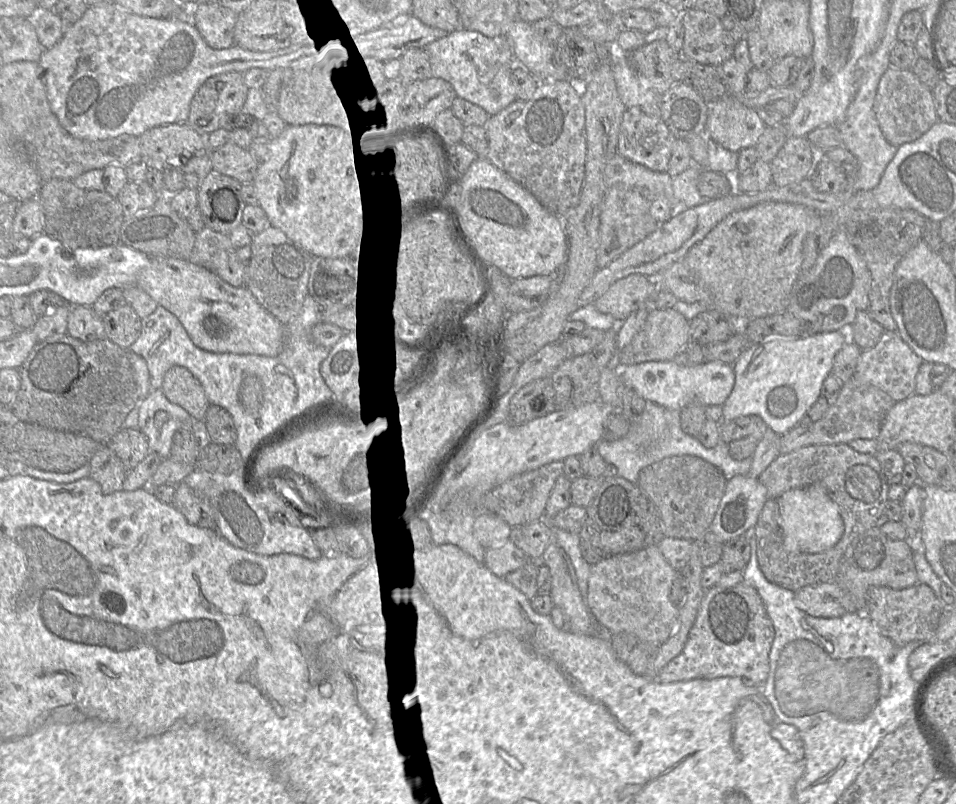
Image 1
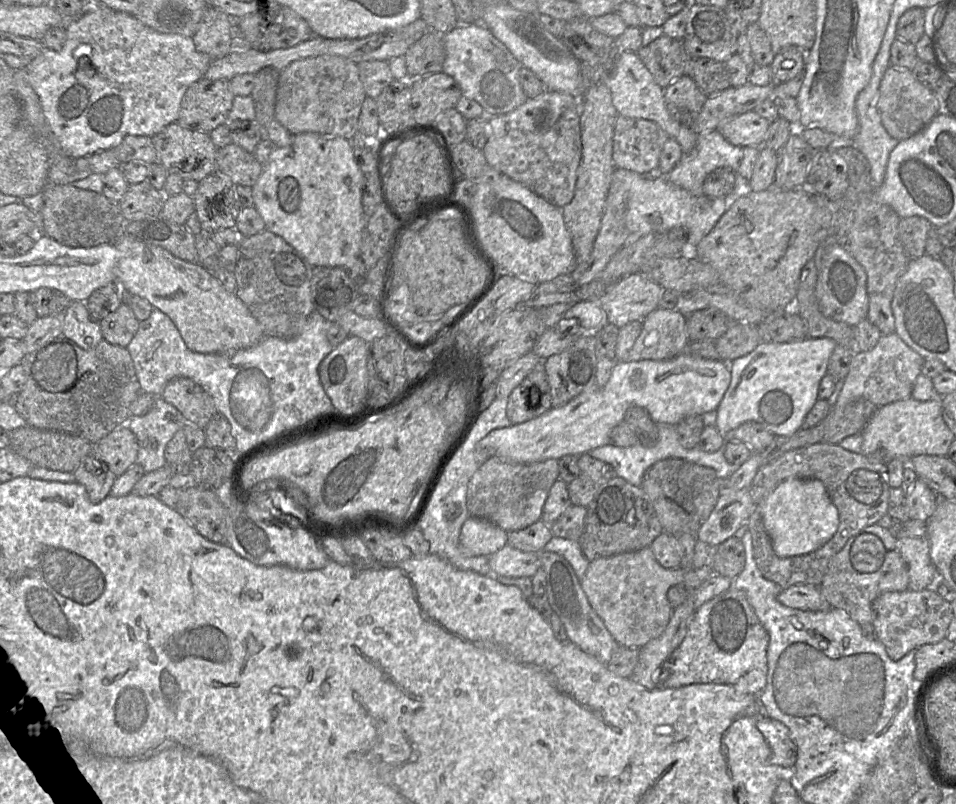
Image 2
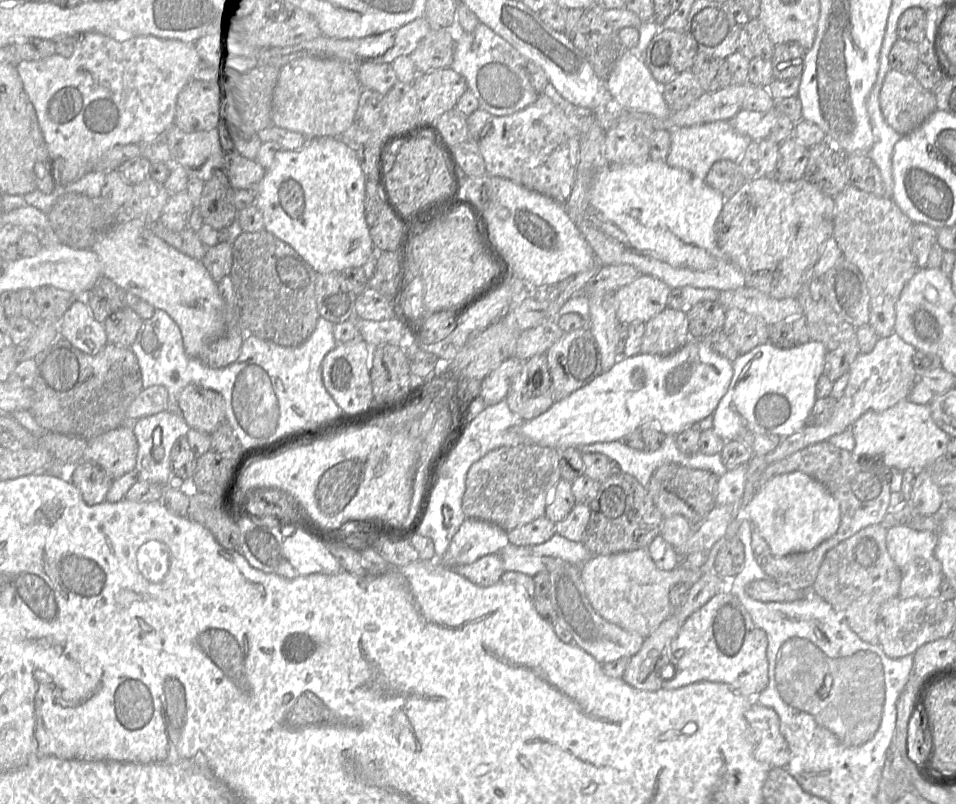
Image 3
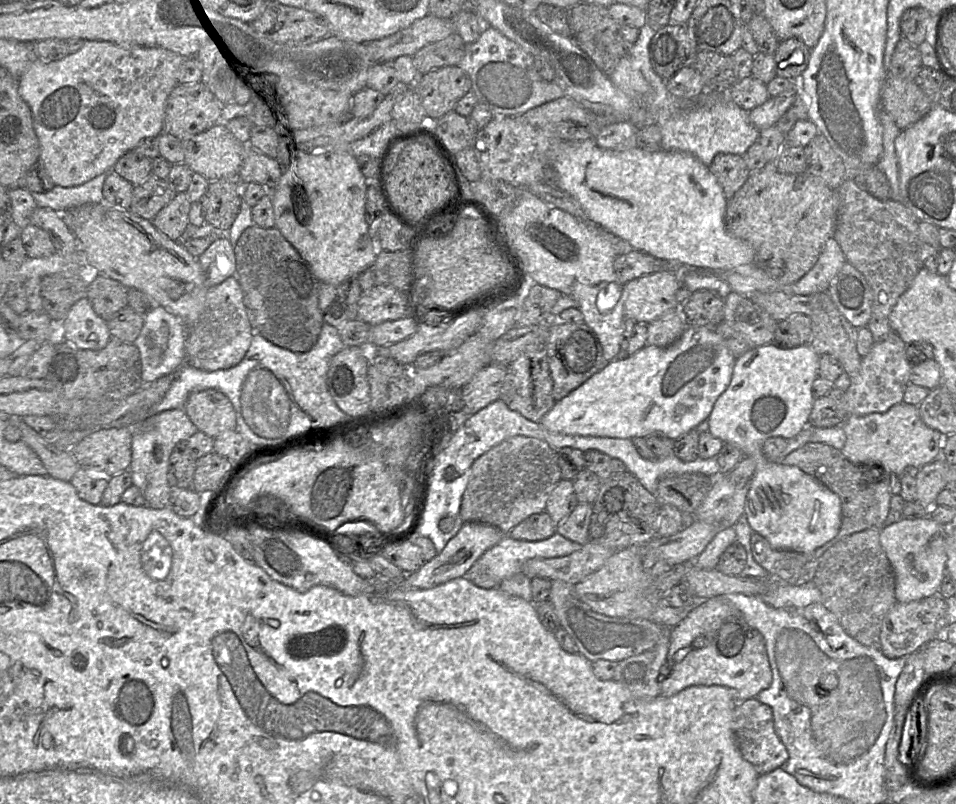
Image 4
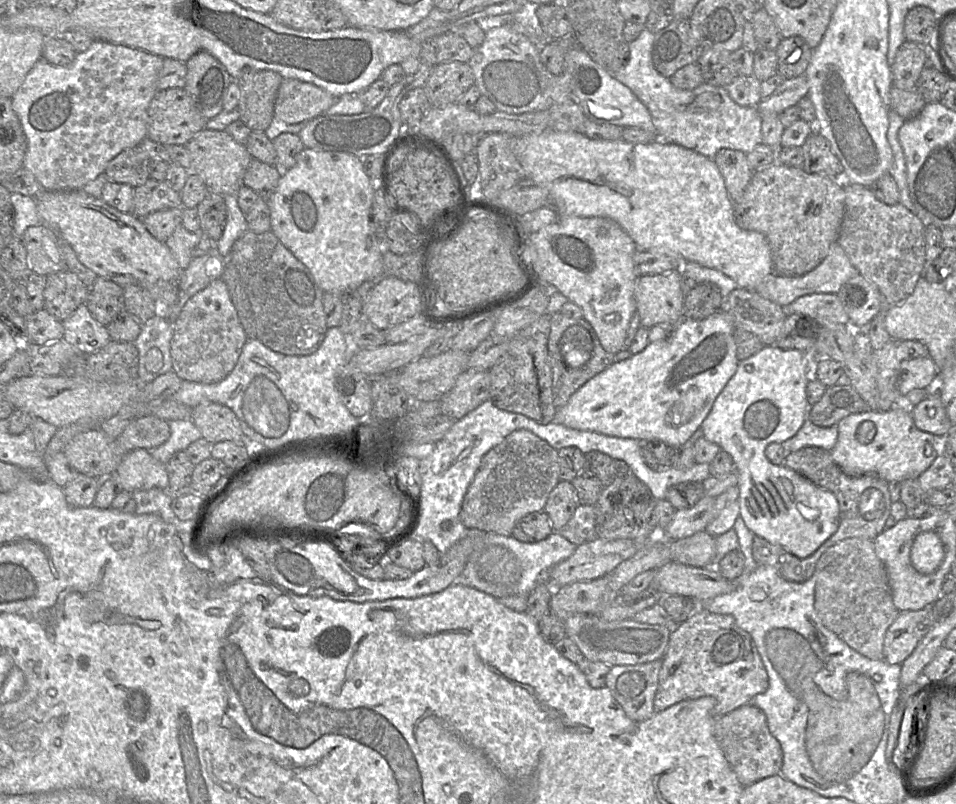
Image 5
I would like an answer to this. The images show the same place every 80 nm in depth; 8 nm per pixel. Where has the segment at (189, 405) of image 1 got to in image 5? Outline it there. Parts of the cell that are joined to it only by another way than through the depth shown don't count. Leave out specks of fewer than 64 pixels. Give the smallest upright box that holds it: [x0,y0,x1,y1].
[191,403,245,444]

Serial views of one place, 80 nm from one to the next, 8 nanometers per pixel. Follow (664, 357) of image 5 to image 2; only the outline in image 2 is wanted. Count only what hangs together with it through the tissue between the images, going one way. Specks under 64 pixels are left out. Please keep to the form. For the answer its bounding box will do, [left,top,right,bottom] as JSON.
[479,352,731,464]

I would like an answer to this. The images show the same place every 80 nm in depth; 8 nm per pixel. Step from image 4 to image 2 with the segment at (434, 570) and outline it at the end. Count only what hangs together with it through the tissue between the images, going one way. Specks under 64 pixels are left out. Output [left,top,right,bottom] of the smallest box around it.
[459,516,507,556]

